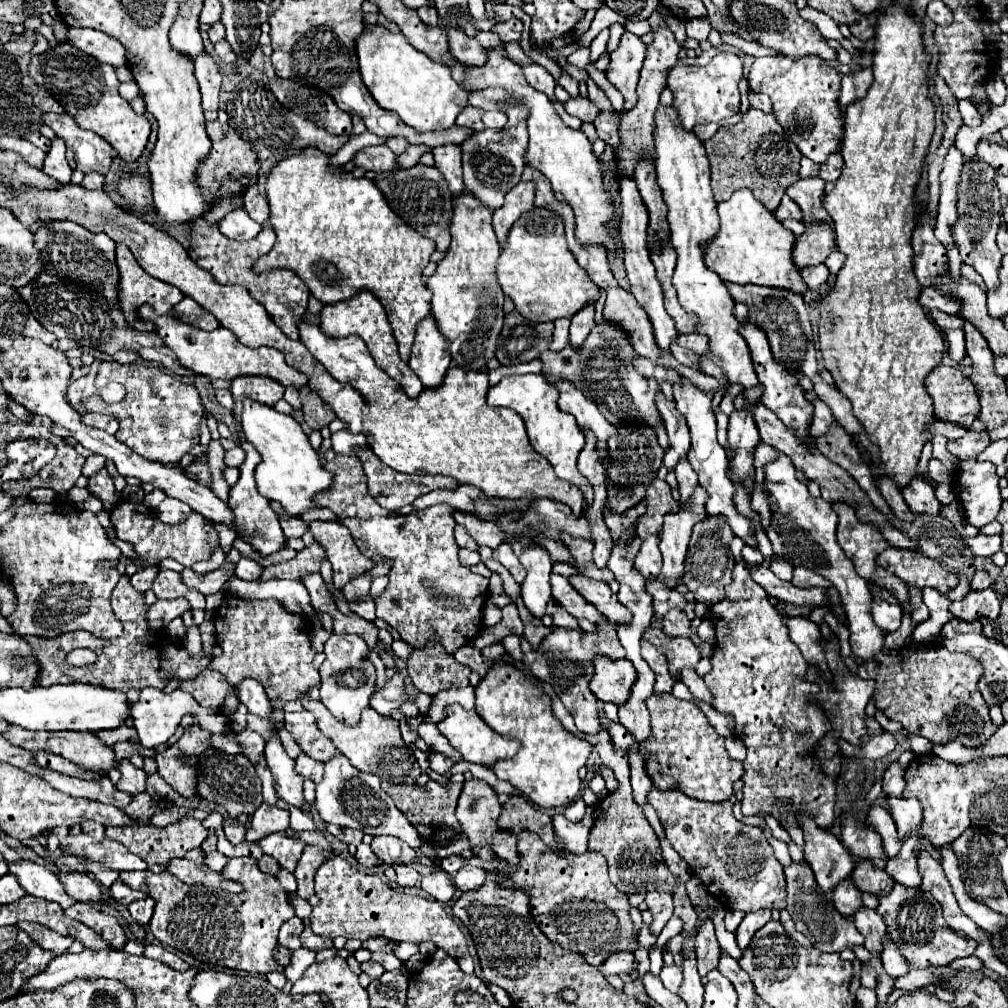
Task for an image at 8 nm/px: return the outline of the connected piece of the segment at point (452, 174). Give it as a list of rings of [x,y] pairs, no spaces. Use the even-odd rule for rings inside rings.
[[[444,144],[432,148],[432,156],[436,160],[436,168],[444,174],[444,178],[450,184],[450,190],[454,196],[464,192],[462,182],[462,162],[460,162],[460,146],[456,144]]]

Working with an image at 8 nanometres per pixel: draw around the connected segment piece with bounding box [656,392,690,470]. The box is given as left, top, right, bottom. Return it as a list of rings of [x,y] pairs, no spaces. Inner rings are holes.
[[[662,392],[656,394],[656,408],[660,410],[660,416],[666,424],[666,434],[670,440],[670,446],[664,452],[664,466],[668,470],[674,470],[678,460],[686,458],[686,454],[688,454],[690,432],[688,432],[684,416],[676,410],[676,402],[668,400]]]

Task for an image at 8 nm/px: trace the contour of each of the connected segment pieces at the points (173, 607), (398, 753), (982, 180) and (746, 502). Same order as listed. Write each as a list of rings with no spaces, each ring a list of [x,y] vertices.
[[[184,598],[158,600],[156,604],[150,606],[150,612],[148,612],[148,626],[150,626],[154,632],[158,632],[158,630],[166,628],[170,620],[182,616],[186,610],[190,610],[190,604],[188,604],[188,600],[184,600]]]
[[[300,694],[298,700],[302,702],[304,710],[314,714],[320,732],[336,744],[336,748],[350,760],[352,766],[356,766],[362,772],[372,772],[372,774],[380,776],[382,780],[392,780],[396,784],[412,784],[418,780],[420,766],[418,766],[412,750],[400,736],[398,720],[394,720],[390,716],[380,716],[376,710],[372,710],[368,706],[368,708],[364,708],[360,722],[356,726],[348,726],[348,724],[336,720],[322,702],[312,700],[308,694]]]
[[[978,158],[964,162],[962,172],[960,172],[956,208],[958,208],[958,220],[952,226],[954,244],[958,246],[962,260],[970,264],[984,278],[988,290],[992,290],[998,284],[998,266],[1002,260],[1002,254],[996,246],[1002,206],[1000,206],[1000,190],[996,186],[996,170],[990,164]]]
[[[736,482],[736,486],[738,486],[738,492],[736,492],[736,496],[734,496],[734,500],[736,500],[736,508],[738,508],[738,512],[742,514],[742,516],[746,516],[748,520],[752,518],[752,516],[756,516],[756,512],[750,508],[750,494],[746,492],[746,488],[742,486],[742,484],[738,484]]]

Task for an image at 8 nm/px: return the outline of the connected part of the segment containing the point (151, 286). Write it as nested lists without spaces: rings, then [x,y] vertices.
[[[118,248],[118,250],[116,250],[116,264],[118,264],[118,268],[120,268],[120,288],[118,288],[120,298],[118,298],[118,304],[120,304],[120,308],[124,310],[126,322],[128,322],[132,328],[140,330],[140,332],[154,332],[152,322],[142,322],[140,318],[136,318],[138,308],[140,308],[142,304],[148,304],[148,306],[152,306],[158,314],[170,314],[170,312],[174,310],[174,304],[178,304],[178,302],[184,298],[184,294],[182,294],[176,286],[166,284],[166,282],[156,280],[156,278],[152,278],[150,274],[146,274],[146,272],[138,266],[138,262],[134,260],[134,256],[132,256],[132,252],[130,252],[128,248]]]

